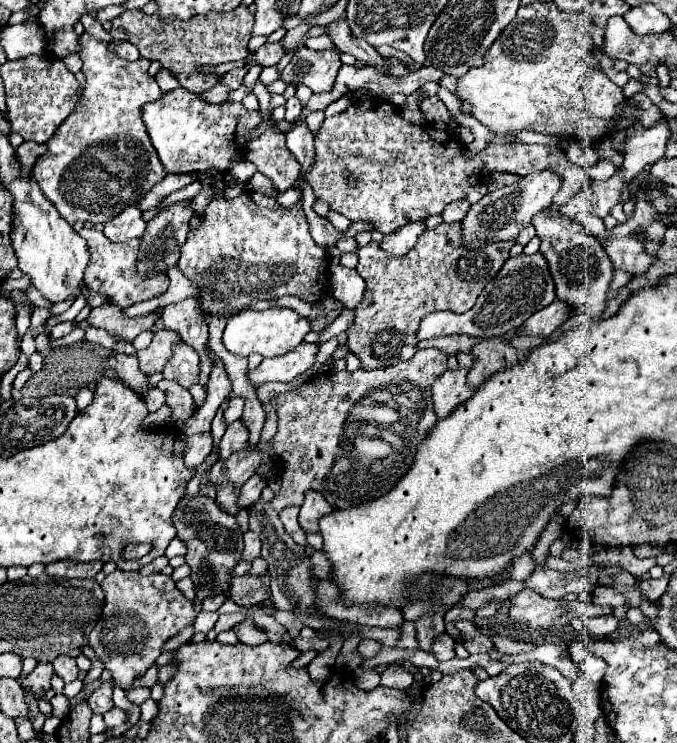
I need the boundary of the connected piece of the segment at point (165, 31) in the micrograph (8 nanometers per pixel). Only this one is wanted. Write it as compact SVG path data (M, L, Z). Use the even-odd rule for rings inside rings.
M237 6L231 12L209 12L205 16L163 22L157 14L149 16L143 10L125 10L121 16L113 18L113 26L127 32L131 44L137 46L139 54L147 60L159 60L161 66L171 70L177 76L183 88L189 92L205 92L217 84L217 76L205 76L197 72L197 66L203 64L221 64L247 58L247 42L251 38L253 14L245 6Z

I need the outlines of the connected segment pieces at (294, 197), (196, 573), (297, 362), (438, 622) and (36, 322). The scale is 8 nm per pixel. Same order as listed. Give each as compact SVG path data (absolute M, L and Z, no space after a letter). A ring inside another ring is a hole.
M290 188L285 192L280 192L277 194L275 200L284 208L292 208L297 204L299 198L301 197L301 191L295 188Z
M184 496L173 512L173 524L177 528L177 538L181 538L187 546L185 562L191 566L191 580L195 582L197 598L203 600L221 592L223 588L229 590L229 572L239 562L243 550L243 532L239 530L235 516L225 514L215 500L187 500ZM205 512L208 516L205 516Z
M303 342L301 346L297 346L297 350L291 350L281 358L265 358L255 370L247 372L249 382L253 386L261 386L265 382L291 382L313 366L317 352L317 344Z
M423 616L423 618L415 620L415 626L417 626L419 650L431 652L435 636L439 634L439 626L443 626L443 616Z
M35 308L32 315L31 315L31 329L36 329L40 325L44 323L44 321L48 321L51 317L51 314L47 308Z

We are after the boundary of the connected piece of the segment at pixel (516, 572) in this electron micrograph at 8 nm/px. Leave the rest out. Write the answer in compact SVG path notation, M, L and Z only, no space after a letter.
M523 554L521 558L517 558L513 562L513 570L511 570L511 580L527 580L529 574L535 570L535 562L531 560L531 554Z

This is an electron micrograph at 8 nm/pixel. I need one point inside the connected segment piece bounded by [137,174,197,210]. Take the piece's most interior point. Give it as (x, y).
(171, 182)

